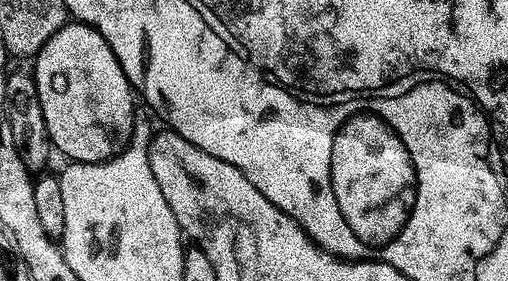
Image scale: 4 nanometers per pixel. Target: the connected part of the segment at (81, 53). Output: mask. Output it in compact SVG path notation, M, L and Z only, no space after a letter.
M70 22L47 42L34 65L36 70L33 69L32 74L42 102L47 131L59 153L61 151L73 163L84 165L108 162L131 145L136 126L136 94L109 42L101 33L84 23Z

